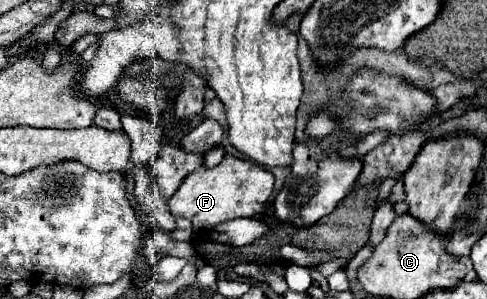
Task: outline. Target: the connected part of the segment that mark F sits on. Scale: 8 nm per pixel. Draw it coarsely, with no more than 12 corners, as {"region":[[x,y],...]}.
{"region":[[225,156],[169,200],[195,228],[253,218],[275,176]]}

